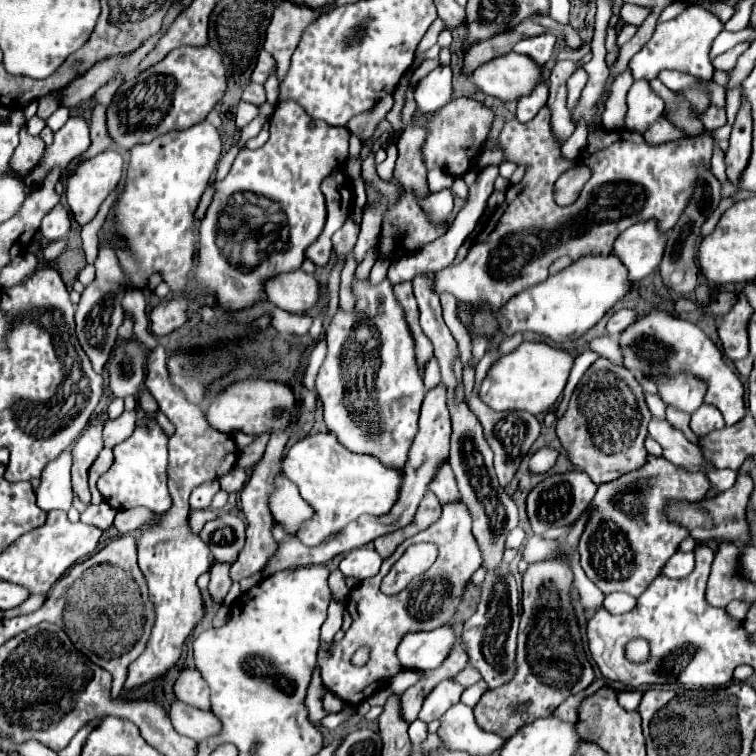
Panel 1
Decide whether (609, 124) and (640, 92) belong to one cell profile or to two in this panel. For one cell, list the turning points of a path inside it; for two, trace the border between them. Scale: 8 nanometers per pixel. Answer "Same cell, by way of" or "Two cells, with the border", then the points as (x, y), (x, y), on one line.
Two cells, with the border (625, 129), (624, 116), (627, 112), (627, 93), (635, 81)

